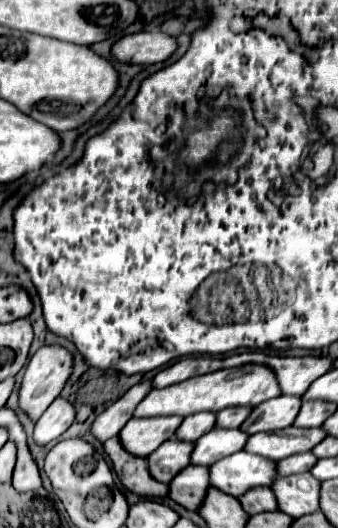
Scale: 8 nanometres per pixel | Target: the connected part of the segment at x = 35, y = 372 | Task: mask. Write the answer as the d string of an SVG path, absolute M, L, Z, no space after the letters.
M52 344L52 346L42 346L28 362L26 366L26 374L24 374L24 382L20 388L20 408L24 412L28 412L28 416L32 420L38 420L46 408L60 396L60 392L64 390L70 374L72 374L72 364L74 364L74 356L68 348Z

